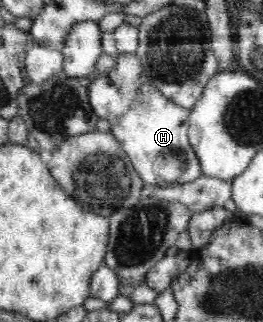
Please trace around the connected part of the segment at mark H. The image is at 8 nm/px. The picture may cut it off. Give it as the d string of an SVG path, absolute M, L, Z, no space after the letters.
M119 53L112 71L92 79L88 98L96 116L110 120L110 133L120 142L123 152L145 184L165 188L173 184L189 183L204 176L197 155L188 141L190 110L176 105L149 81L136 53Z

